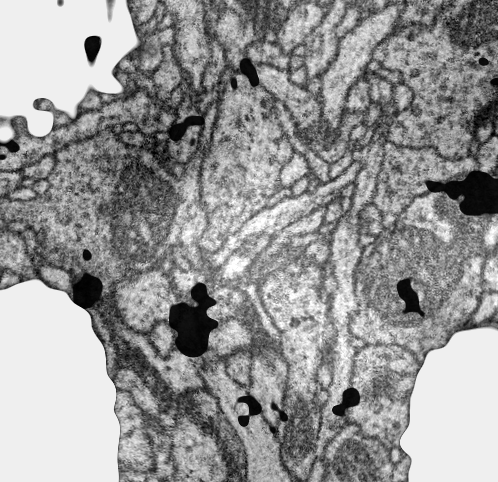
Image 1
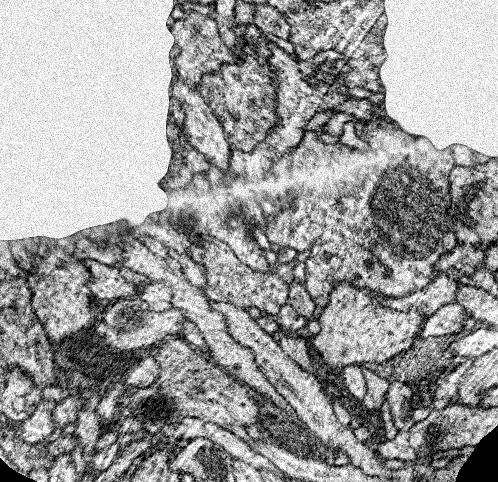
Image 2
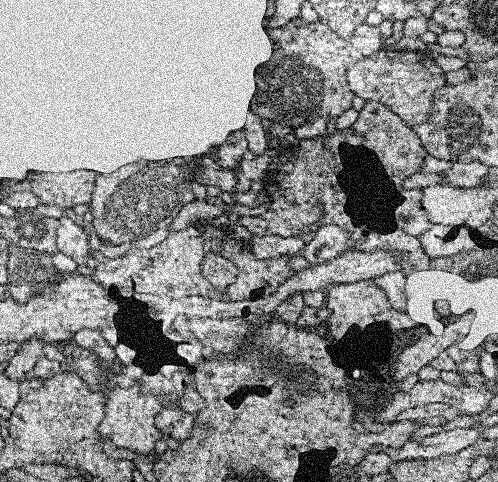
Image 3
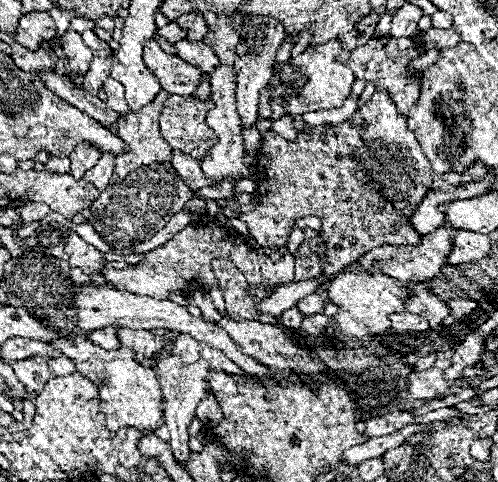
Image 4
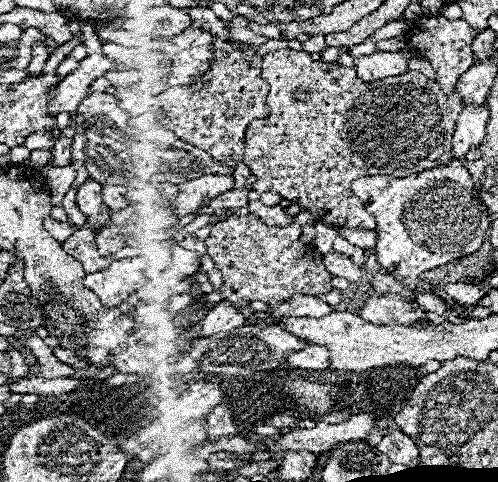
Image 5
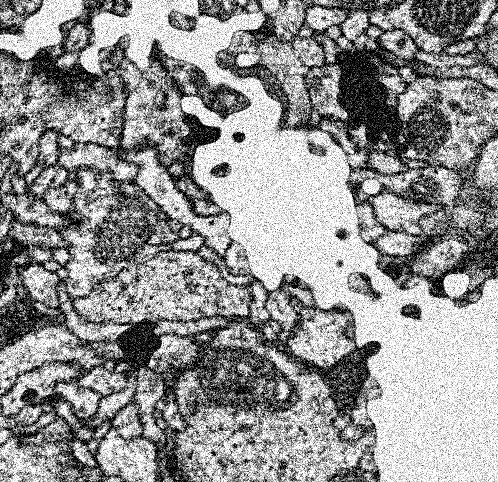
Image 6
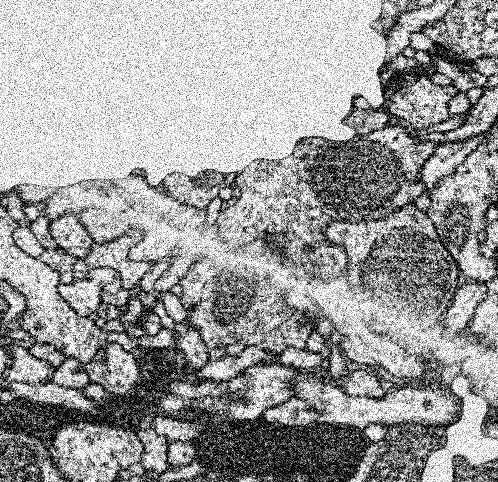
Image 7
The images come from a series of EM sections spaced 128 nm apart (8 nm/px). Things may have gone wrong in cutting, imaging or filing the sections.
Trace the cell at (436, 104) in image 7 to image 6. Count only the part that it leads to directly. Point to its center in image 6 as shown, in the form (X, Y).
(445, 123)

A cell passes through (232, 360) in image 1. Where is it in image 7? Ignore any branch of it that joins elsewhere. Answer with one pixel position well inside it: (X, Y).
(458, 211)

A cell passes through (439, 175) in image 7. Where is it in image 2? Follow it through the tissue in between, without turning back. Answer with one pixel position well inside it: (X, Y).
(442, 291)

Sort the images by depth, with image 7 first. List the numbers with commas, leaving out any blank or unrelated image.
7, 5, 2, 4, 3, 6, 1

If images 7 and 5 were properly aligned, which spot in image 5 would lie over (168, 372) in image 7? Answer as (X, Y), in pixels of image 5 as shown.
(210, 332)

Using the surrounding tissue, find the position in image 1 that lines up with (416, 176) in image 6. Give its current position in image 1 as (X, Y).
(309, 439)

